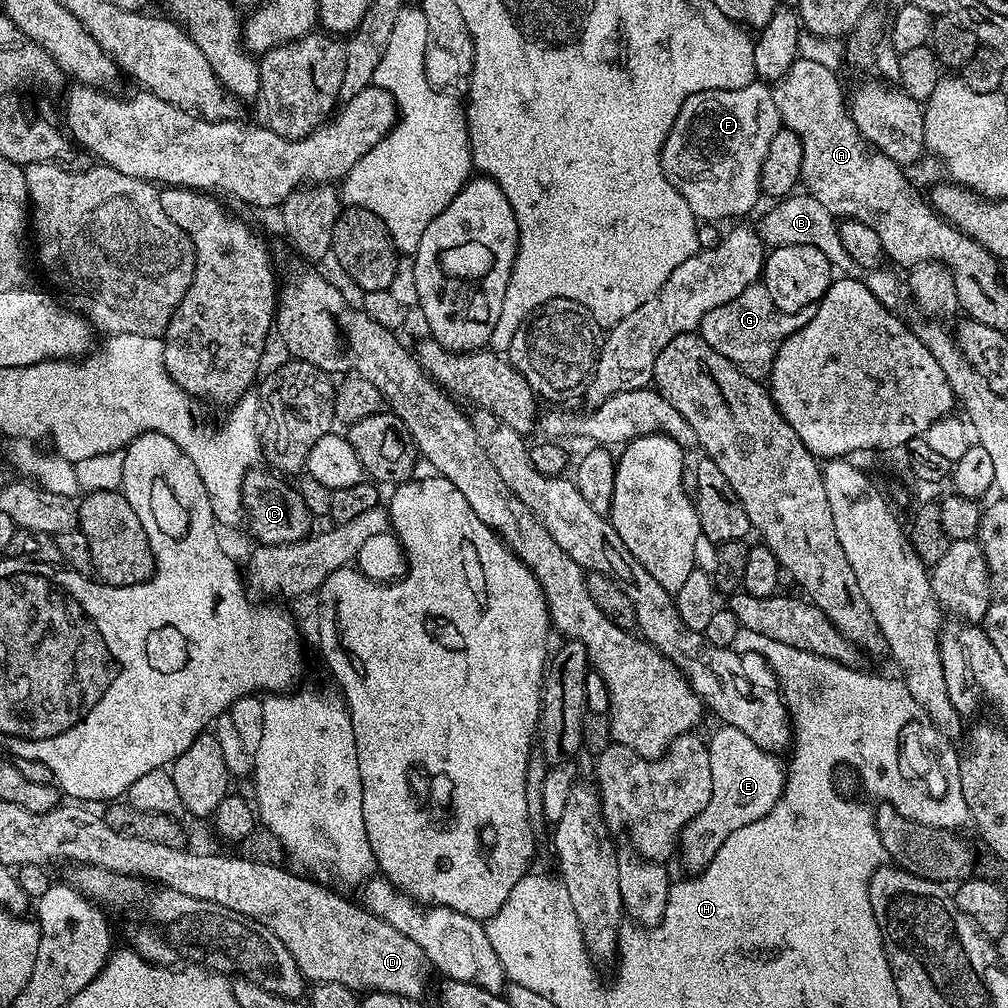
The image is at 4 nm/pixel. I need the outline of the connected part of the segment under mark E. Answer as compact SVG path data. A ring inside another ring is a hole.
M720 726L712 737L707 737L706 743L712 775L710 802L706 802L706 810L695 816L678 837L679 843L684 843L684 864L696 868L692 870L703 870L734 830L770 814L784 794L786 779L781 757L754 746L742 730Z

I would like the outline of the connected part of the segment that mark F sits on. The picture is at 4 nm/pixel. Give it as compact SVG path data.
M753 82L741 88L690 94L690 98L682 102L682 110L678 110L678 118L674 118L670 134L666 134L666 142L660 151L662 170L678 194L686 198L686 206L690 206L697 221L717 222L744 216L762 200L762 162L766 158L766 149L770 147L770 138L774 138L781 127L778 106L774 106L772 90L767 83Z

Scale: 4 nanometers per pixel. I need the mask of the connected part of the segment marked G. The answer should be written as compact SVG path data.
M763 282L754 283L738 294L733 301L726 302L725 305L718 306L717 309L710 310L698 327L698 334L722 358L726 358L742 374L750 378L763 381L772 370L772 363L778 354L780 344L790 334L794 334L810 318L814 318L816 305L802 306L802 310L797 312L783 312L774 306L770 294L766 290Z

